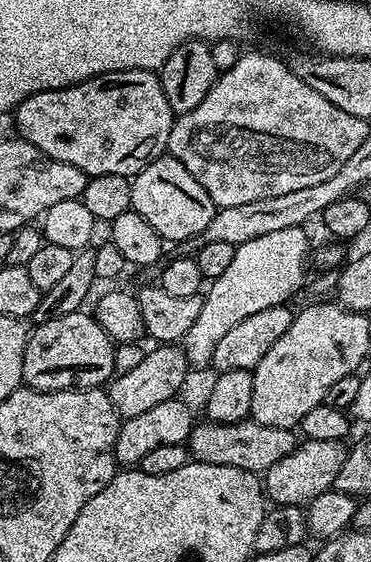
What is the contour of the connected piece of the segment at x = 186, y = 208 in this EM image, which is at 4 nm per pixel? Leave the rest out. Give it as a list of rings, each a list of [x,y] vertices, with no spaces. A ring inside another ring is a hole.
[[[163,154],[152,161],[137,176],[131,179],[132,202],[131,209],[144,218],[162,235],[163,241],[190,240],[201,237],[202,232],[212,222],[215,214],[212,198],[208,198],[208,190],[184,170],[184,166],[175,156]]]

